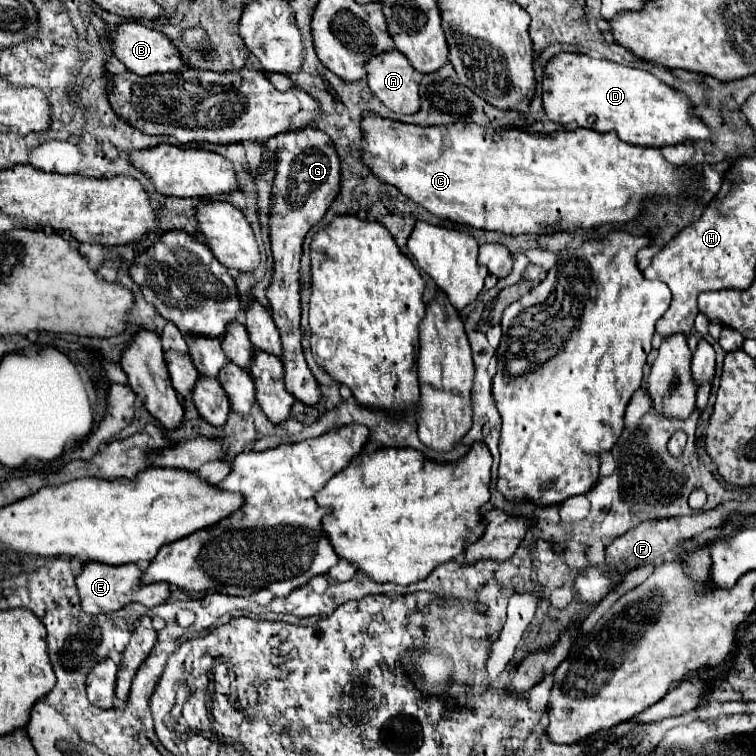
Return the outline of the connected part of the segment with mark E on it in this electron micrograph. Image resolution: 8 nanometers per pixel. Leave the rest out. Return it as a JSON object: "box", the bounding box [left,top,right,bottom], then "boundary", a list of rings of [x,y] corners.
{"box":[77,562,169,614],"boundary":[[[87,562],[83,566],[83,572],[77,576],[77,590],[81,598],[81,608],[87,614],[101,614],[101,612],[113,612],[123,608],[129,602],[141,602],[145,606],[157,606],[163,604],[169,598],[169,584],[157,582],[157,584],[141,584],[141,570],[135,564],[121,564],[121,566],[101,566],[99,562]]]}

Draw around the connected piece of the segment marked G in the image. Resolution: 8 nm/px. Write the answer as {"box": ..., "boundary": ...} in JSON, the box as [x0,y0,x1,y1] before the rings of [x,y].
{"box":[267,126,341,406],"boundary":[[[305,126],[297,132],[285,132],[273,138],[275,140],[275,156],[277,156],[277,176],[275,176],[275,186],[273,186],[273,198],[271,198],[271,250],[273,250],[273,258],[275,258],[275,274],[273,274],[273,282],[267,288],[267,298],[271,302],[271,314],[275,320],[275,326],[281,334],[281,342],[283,342],[283,366],[285,366],[285,388],[289,390],[289,394],[295,396],[295,400],[307,404],[307,406],[315,406],[321,400],[321,388],[319,382],[315,380],[315,376],[311,374],[305,356],[303,356],[303,348],[301,348],[301,330],[299,330],[299,258],[301,258],[301,246],[305,240],[305,234],[309,232],[311,226],[315,226],[325,212],[329,210],[331,202],[335,200],[335,196],[341,190],[341,160],[337,158],[337,150],[333,150],[333,140],[317,130],[315,126]]]}

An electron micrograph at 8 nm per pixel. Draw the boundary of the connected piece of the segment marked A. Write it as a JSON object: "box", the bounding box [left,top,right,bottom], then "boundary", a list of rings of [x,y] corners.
{"box":[367,52,421,114],"boundary":[[[387,52],[367,62],[367,82],[371,92],[397,114],[417,114],[421,110],[421,74],[399,52]]]}

